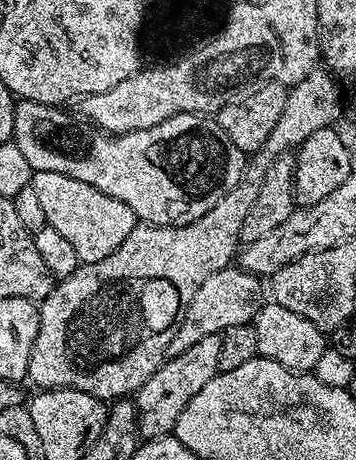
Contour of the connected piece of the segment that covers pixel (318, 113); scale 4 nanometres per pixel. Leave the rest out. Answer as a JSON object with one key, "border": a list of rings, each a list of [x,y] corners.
{"border":[[[317,76],[303,79],[286,93],[283,116],[279,116],[279,124],[275,124],[264,148],[248,159],[243,181],[215,204],[211,212],[194,222],[175,226],[138,224],[111,256],[80,263],[74,274],[60,279],[53,291],[39,302],[39,330],[29,356],[28,381],[33,381],[37,388],[82,390],[102,400],[116,400],[136,392],[166,361],[167,344],[171,344],[171,336],[175,336],[175,328],[187,304],[191,304],[191,296],[199,292],[199,284],[203,284],[207,276],[226,269],[232,258],[234,261],[241,242],[243,220],[247,220],[247,212],[251,212],[251,204],[255,204],[263,176],[274,158],[298,147],[311,132],[333,126],[338,114],[337,94],[332,84],[320,82]]]}

